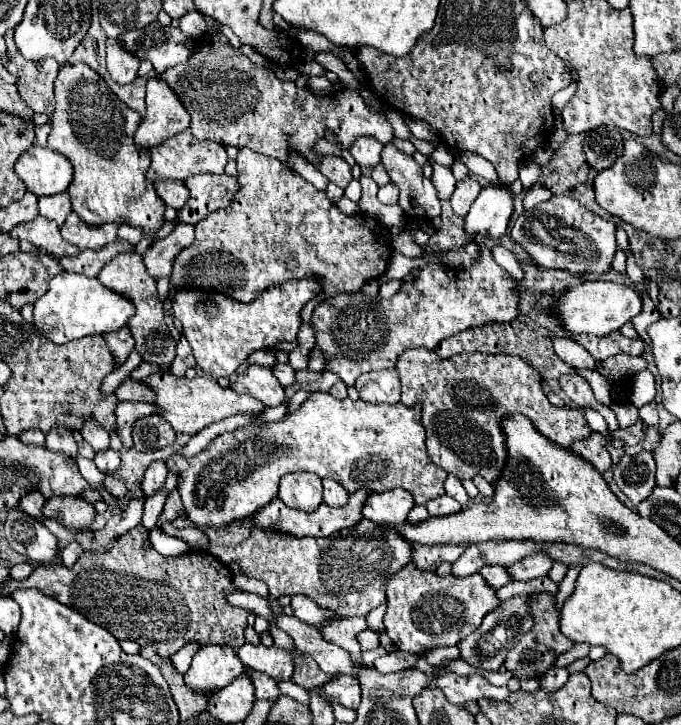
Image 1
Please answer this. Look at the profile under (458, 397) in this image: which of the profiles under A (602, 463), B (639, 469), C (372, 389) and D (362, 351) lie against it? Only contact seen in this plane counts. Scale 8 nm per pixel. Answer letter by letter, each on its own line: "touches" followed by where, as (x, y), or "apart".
A: touches (583, 440)
B: apart
C: touches (400, 383)
D: touches (411, 348)

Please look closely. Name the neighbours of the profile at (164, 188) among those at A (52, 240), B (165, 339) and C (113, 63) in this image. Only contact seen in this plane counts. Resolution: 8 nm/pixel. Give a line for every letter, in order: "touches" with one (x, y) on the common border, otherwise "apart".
A: apart
B: apart
C: apart

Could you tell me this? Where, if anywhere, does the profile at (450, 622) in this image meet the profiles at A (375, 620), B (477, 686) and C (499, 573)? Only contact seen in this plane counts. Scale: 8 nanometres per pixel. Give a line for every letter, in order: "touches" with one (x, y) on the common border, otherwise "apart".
A: touches (383, 616)
B: apart
C: touches (486, 582)

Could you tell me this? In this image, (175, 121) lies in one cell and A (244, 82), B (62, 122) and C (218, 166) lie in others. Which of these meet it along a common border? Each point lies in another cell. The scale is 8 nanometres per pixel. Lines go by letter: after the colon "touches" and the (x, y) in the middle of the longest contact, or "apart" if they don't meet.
A: touches (175, 96)
B: touches (133, 137)
C: touches (169, 137)

